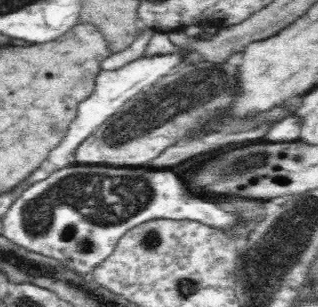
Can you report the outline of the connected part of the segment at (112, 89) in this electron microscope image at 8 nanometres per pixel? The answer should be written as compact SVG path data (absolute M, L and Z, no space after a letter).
M171 54L163 56L151 56L151 58L137 58L122 67L114 70L101 70L94 76L93 90L82 100L76 104L76 115L68 125L65 131L63 143L60 143L53 151L49 152L48 157L43 161L37 170L23 182L23 186L19 189L27 188L31 183L48 177L52 172L63 167L69 167L72 164L73 151L77 150L77 146L93 133L99 126L105 124L111 115L117 110L121 110L121 106L137 92L141 92L159 80L159 78L170 74L180 64L180 54Z

